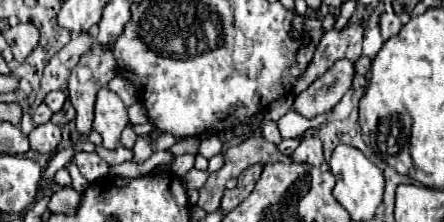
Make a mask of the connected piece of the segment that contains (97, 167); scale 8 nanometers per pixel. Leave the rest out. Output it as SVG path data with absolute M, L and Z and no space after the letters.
M77 152L73 158L71 158L73 164L77 164L77 168L81 170L81 174L89 180L89 182L95 182L95 180L101 180L103 176L109 174L109 166L103 158L99 158L97 152Z

